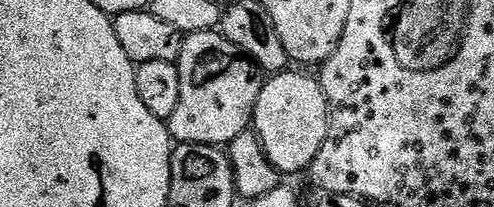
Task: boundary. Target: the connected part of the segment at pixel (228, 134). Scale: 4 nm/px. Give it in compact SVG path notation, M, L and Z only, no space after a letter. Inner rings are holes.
M217 30L201 31L185 36L178 58L178 72L180 73L180 101L176 105L176 113L168 120L170 137L175 144L199 143L222 147L229 145L232 137L244 133L251 126L256 109L256 101L260 97L260 89L264 82L261 70L242 54L232 41L228 41Z

